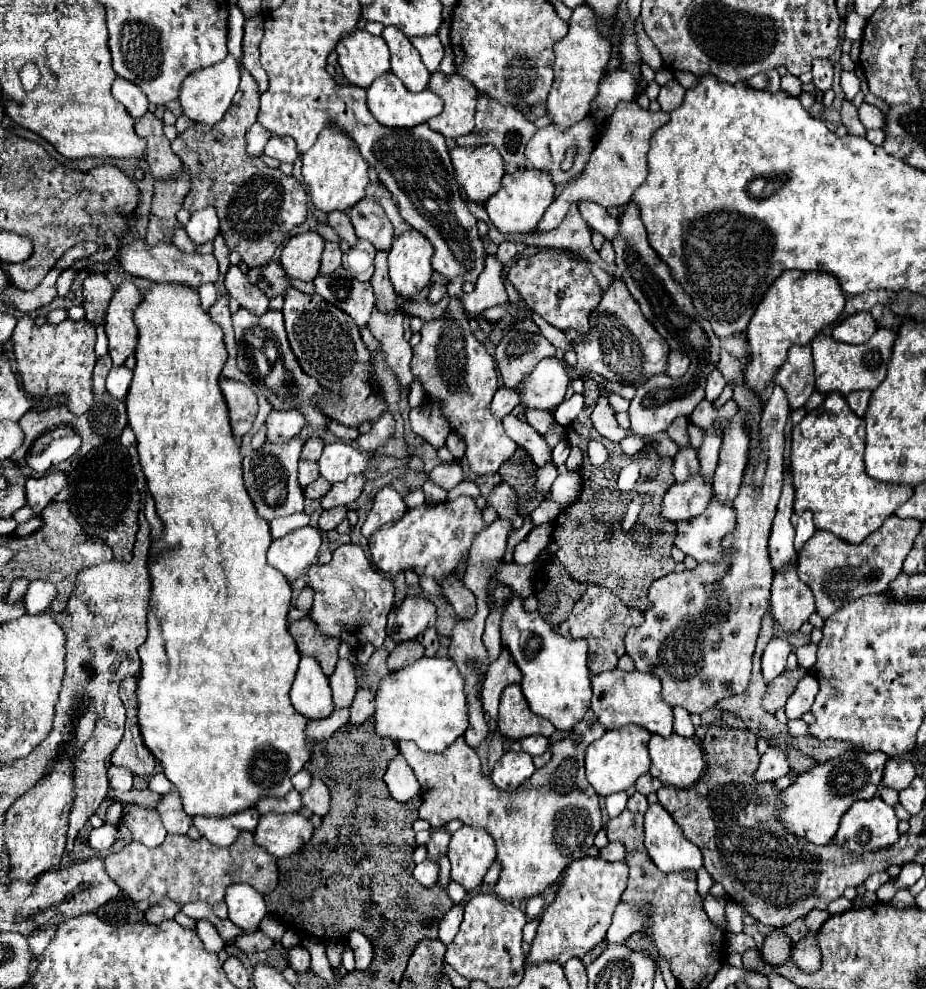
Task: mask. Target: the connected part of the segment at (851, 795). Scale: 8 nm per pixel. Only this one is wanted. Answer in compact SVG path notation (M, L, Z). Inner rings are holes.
M846 751L840 757L818 763L810 771L800 773L796 781L780 795L780 799L784 801L784 809L780 811L784 827L796 831L796 835L810 839L816 845L830 843L838 831L840 817L850 809L850 805L854 801L872 799L876 795L886 759L888 757L882 755L882 751Z

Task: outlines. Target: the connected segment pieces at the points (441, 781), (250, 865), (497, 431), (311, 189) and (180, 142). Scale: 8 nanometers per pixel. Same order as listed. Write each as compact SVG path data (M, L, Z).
M588 711L582 723L574 727L574 731L562 739L556 741L550 751L552 759L548 765L542 769L536 769L530 779L526 779L516 791L502 791L498 789L488 775L482 773L480 759L474 749L466 745L464 739L456 739L446 751L442 753L426 753L410 741L400 741L398 749L404 755L406 763L414 769L416 779L420 783L420 797L422 797L422 807L418 809L420 819L428 821L432 827L444 827L452 819L460 819L464 825L470 827L480 827L486 829L498 847L498 857L496 861L502 865L500 877L494 885L494 895L502 901L522 901L540 895L546 887L550 887L560 873L578 859L584 859L594 845L596 833L602 829L602 819L600 819L600 803L596 791L586 783L584 777L584 751L590 743L600 739L604 735L604 727L594 719L594 713Z
M168 835L166 841L162 845L158 845L158 849L148 849L142 847L140 843L128 843L118 851L112 851L110 855L104 857L104 869L108 873L108 877L118 883L118 887L134 901L146 899L150 905L158 905L164 899L172 899L180 905L184 903L192 903L192 901L204 901L208 905L216 905L224 901L224 893L226 887L234 885L234 883L250 883L258 893L266 895L270 893L274 887L270 887L272 881L276 881L278 877L278 867L276 867L276 857L272 857L268 851L264 851L260 845L256 845L254 835L242 835L242 839L238 839L238 843L234 843L234 847L214 847L210 843L206 843L206 839L198 839L192 841L186 835Z
M456 299L450 301L450 309L440 319L422 325L420 335L422 341L414 349L410 363L414 379L422 383L428 401L440 399L450 431L458 433L466 443L464 461L472 473L494 475L498 467L514 455L518 445L506 435L502 421L490 411L492 397L498 391L498 375L492 357L470 333L464 307Z
M328 125L318 135L318 141L302 155L302 175L308 193L312 195L314 205L324 211L346 211L352 209L366 195L368 181L368 163L362 159L360 149L348 137L344 129Z
M240 64L240 74L240 91L242 91L240 103L232 105L224 113L224 117L214 125L194 123L192 127L188 127L182 135L178 135L172 141L172 151L190 169L190 191L184 197L184 209L196 211L196 209L204 209L208 205L216 207L218 219L220 219L220 235L226 239L226 245L232 251L238 251L242 261L252 269L252 267L266 265L272 259L274 251L284 241L284 237L296 225L306 221L308 195L306 195L304 187L292 175L284 175L280 169L270 169L262 159L252 157L246 151L246 133L248 133L250 125L256 123L256 115L258 115L258 107L260 107L260 103L258 103L260 101L260 91L258 91L258 85L256 85L254 77L242 64Z

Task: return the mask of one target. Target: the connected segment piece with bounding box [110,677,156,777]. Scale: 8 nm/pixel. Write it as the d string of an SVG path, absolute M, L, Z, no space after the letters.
M124 677L120 683L120 699L126 709L126 731L118 747L114 749L110 761L114 765L130 769L134 775L146 777L154 771L156 759L144 745L144 739L138 729L138 719L136 719L136 677Z

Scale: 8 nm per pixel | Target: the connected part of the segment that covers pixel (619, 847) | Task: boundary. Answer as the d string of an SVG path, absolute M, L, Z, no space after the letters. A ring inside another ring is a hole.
M612 841L612 843L608 843L608 847L604 847L600 851L600 857L606 861L622 861L626 857L626 847L624 847L624 843Z

